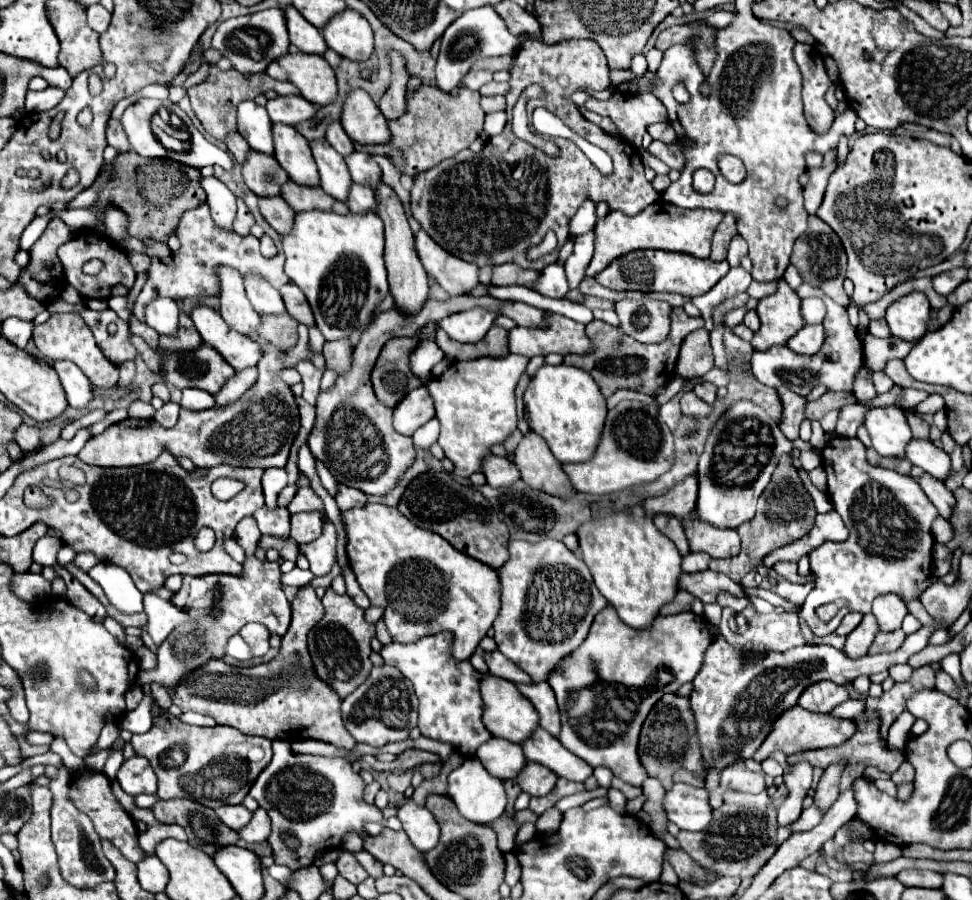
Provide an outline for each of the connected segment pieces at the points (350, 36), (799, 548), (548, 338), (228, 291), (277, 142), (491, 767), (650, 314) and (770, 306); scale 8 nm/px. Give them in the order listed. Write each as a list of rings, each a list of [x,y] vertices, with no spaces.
[[[350,8],[336,14],[322,28],[322,36],[328,48],[356,62],[368,60],[374,52],[374,34],[368,20]]]
[[[828,512],[828,514],[818,514],[816,516],[816,524],[814,528],[810,530],[810,534],[806,534],[802,540],[786,546],[786,548],[780,548],[780,550],[774,550],[766,560],[764,564],[768,568],[772,568],[776,562],[782,562],[782,560],[790,560],[790,562],[798,562],[802,556],[810,554],[814,548],[818,548],[820,544],[828,542],[828,540],[836,540],[836,542],[842,542],[848,538],[848,530],[844,528],[842,524],[842,518],[836,514],[836,512]]]
[[[548,314],[548,328],[522,328],[516,326],[508,334],[508,346],[512,354],[522,356],[546,356],[546,354],[582,354],[590,350],[590,340],[586,340],[584,324],[578,324],[560,314]]]
[[[220,266],[216,276],[220,282],[218,298],[222,318],[228,322],[230,328],[244,332],[252,340],[258,340],[258,336],[254,336],[254,324],[258,324],[258,312],[252,308],[244,292],[242,274],[230,266]]]
[[[272,124],[274,138],[274,158],[298,184],[318,184],[318,170],[310,152],[308,142],[294,126]]]
[[[490,738],[476,750],[476,758],[480,758],[482,766],[496,778],[510,780],[516,778],[516,774],[526,764],[526,758],[522,756],[520,744],[506,742],[502,738]]]
[[[622,300],[616,304],[620,330],[638,342],[662,342],[670,332],[670,308],[660,300]]]
[[[778,280],[776,292],[762,298],[756,312],[760,318],[760,330],[754,332],[750,340],[754,350],[764,350],[776,344],[784,346],[790,336],[794,336],[804,326],[804,318],[800,314],[800,298],[786,284],[786,280]]]

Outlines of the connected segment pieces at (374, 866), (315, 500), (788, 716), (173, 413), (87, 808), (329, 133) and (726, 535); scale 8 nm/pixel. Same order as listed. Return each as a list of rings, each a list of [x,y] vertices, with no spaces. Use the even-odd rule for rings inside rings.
[[[360,850],[360,852],[354,852],[356,860],[364,866],[364,870],[372,876],[372,878],[380,878],[382,876],[382,862],[378,862],[374,856],[370,856],[370,852],[366,850]]]
[[[302,486],[298,488],[294,500],[288,504],[288,512],[296,514],[296,512],[308,512],[308,510],[318,510],[324,508],[322,500],[312,492],[310,486]]]
[[[800,706],[790,708],[790,712],[784,712],[774,728],[770,730],[770,734],[766,736],[766,740],[762,742],[762,746],[754,752],[754,760],[758,764],[762,764],[768,756],[772,756],[776,750],[784,752],[784,754],[796,754],[800,750],[816,750],[816,748],[828,748],[828,746],[836,746],[836,744],[844,744],[850,736],[854,734],[854,722],[852,720],[842,720],[842,718],[832,718],[828,714],[814,714],[814,712],[806,712]]]
[[[168,402],[168,404],[164,404],[160,410],[156,410],[154,422],[158,422],[158,424],[164,426],[164,428],[172,428],[172,426],[176,424],[176,420],[178,420],[178,410],[180,410],[178,404]]]
[[[72,772],[68,798],[78,810],[82,810],[94,822],[94,828],[100,834],[100,840],[112,842],[122,852],[122,856],[126,856],[130,862],[142,860],[144,852],[138,848],[136,824],[132,816],[118,804],[118,800],[114,800],[114,794],[110,792],[110,780],[102,772],[90,772],[88,776],[84,776],[82,772]]]
[[[332,122],[328,128],[326,128],[326,140],[328,144],[340,152],[342,156],[348,156],[350,152],[354,152],[354,146],[352,146],[352,140],[348,138],[348,134],[344,132],[342,124],[340,122]]]
[[[686,514],[682,524],[692,552],[706,552],[712,558],[730,558],[740,552],[740,536],[736,530],[716,528],[698,520],[694,514]]]

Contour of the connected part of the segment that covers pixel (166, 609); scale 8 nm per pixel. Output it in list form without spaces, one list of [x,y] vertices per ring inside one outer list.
[[[154,592],[144,594],[144,612],[148,614],[148,632],[156,644],[162,644],[176,626],[188,620],[186,610],[180,610],[170,600],[162,600]]]

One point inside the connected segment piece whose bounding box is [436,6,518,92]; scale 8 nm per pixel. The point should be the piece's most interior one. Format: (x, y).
(480, 32)

